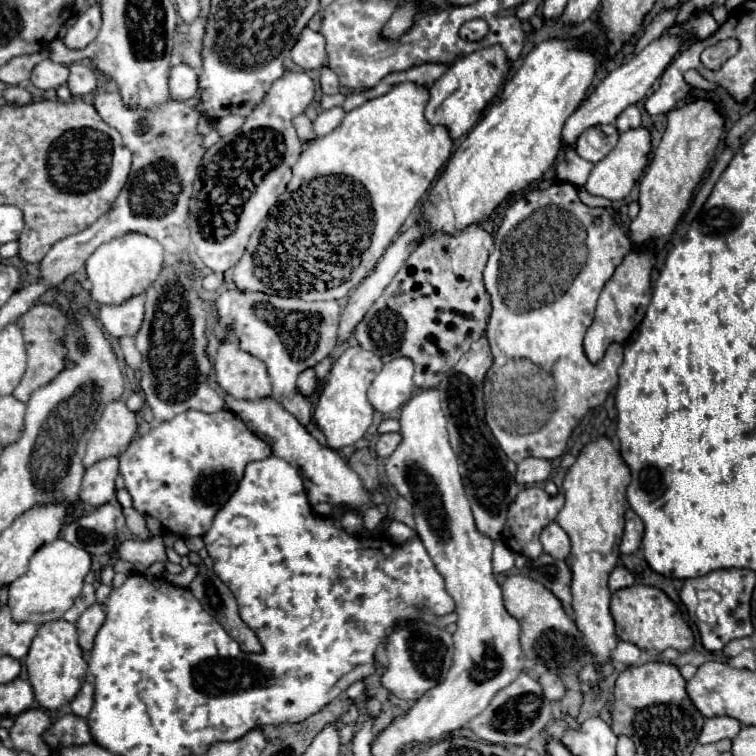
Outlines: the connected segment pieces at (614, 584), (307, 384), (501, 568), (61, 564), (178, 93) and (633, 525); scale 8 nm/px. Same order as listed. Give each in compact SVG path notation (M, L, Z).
M617 566L611 576L609 576L609 588L615 592L619 588L627 588L627 586L633 586L635 584L635 578L633 574L625 568L625 566Z
M313 368L303 370L303 372L299 374L299 378L297 378L297 388L299 388L299 392L301 392L303 396L309 396L309 394L315 390L315 386L317 386L317 378L315 378Z
M495 542L495 550L493 550L493 568L495 568L495 574L511 570L513 564L515 564L515 552L509 550L503 542Z
M57 538L51 544L41 546L29 560L27 572L7 586L13 620L19 624L23 622L45 624L63 618L63 614L71 608L75 598L81 594L89 570L91 570L91 556L81 548L67 544L67 540Z
M187 64L173 66L171 74L169 74L169 96L171 96L171 100L185 102L185 100L195 98L199 92L197 78L199 76L197 76L195 68L191 68Z
M627 508L625 512L625 532L623 532L623 540L621 540L621 554L633 554L639 546L641 546L641 538L643 538L643 522L641 518Z

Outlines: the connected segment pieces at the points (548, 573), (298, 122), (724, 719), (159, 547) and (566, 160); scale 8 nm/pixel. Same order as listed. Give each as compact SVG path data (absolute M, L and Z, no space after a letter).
M541 554L539 558L527 562L525 572L529 578L541 582L559 600L563 600L565 610L571 612L571 570L565 560L555 560L549 554Z
M305 114L295 118L295 128L297 128L301 140L313 140L313 138L317 138L315 136L315 130L313 130L313 122Z
M715 716L715 718L707 718L705 726L701 730L699 742L701 744L711 744L711 742L719 742L723 738L735 738L741 730L741 724L731 718L731 716Z
M153 536L151 540L127 538L127 540L117 544L115 552L119 558L129 560L137 572L143 572L153 562L165 562L167 560L161 536Z
M567 152L561 160L559 160L559 180L583 186L589 178L593 164L583 160L581 156L577 156L575 152Z

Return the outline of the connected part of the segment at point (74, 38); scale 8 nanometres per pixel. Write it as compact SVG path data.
M95 4L95 6L89 6L83 14L77 16L77 22L69 28L63 42L71 50L81 50L91 40L95 40L99 28L101 28L101 8Z

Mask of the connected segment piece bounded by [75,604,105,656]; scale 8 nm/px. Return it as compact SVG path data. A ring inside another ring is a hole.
M93 604L89 606L81 618L77 620L77 634L79 634L79 646L83 648L85 656L89 656L91 648L93 648L93 640L99 632L99 628L105 622L105 612L103 612L103 604Z

